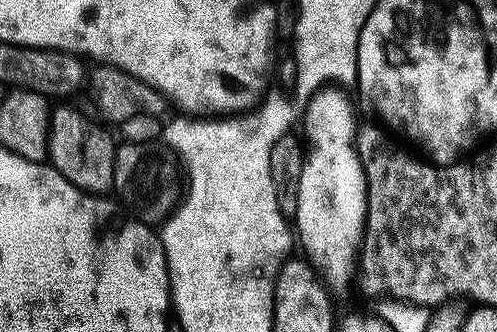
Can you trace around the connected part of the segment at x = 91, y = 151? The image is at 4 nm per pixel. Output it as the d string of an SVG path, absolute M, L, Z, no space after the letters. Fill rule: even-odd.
M59 103L50 110L47 122L47 155L50 164L69 183L73 183L84 193L103 195L115 183L115 154L117 146L102 129L98 120L90 121L79 109L70 109L70 104ZM108 189L108 190L107 190Z

